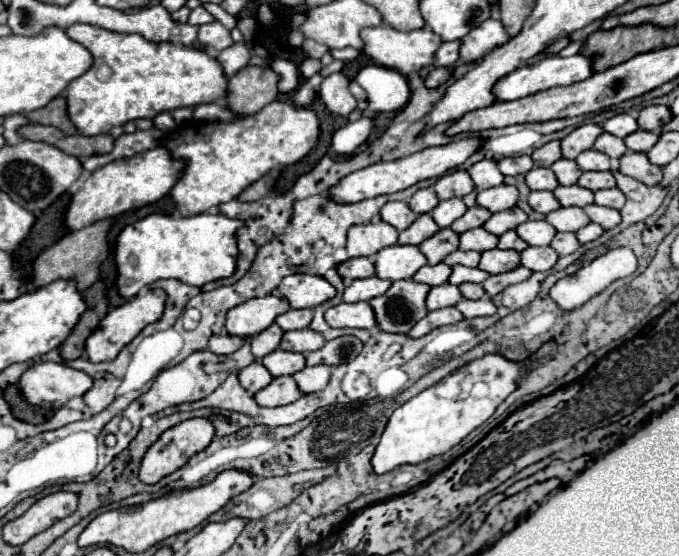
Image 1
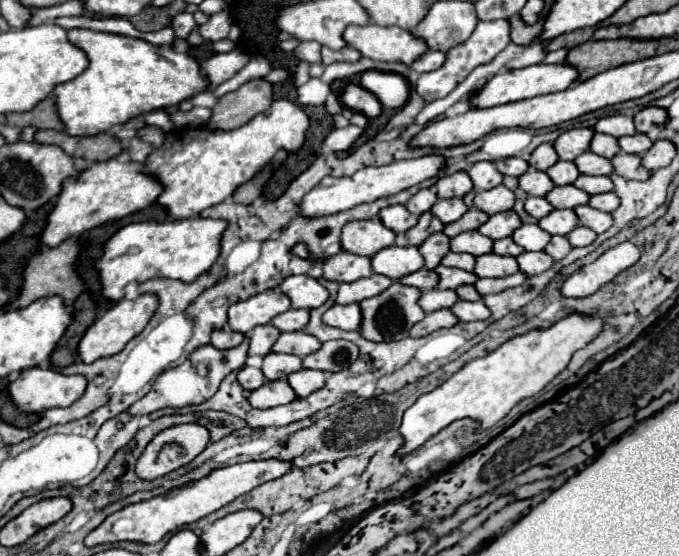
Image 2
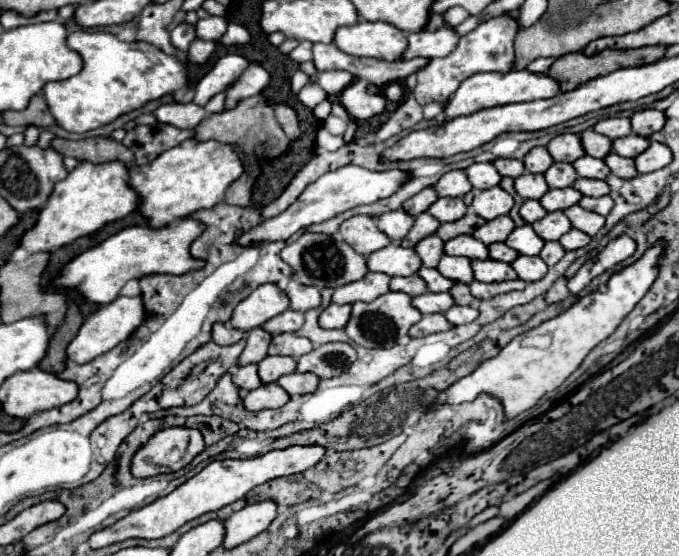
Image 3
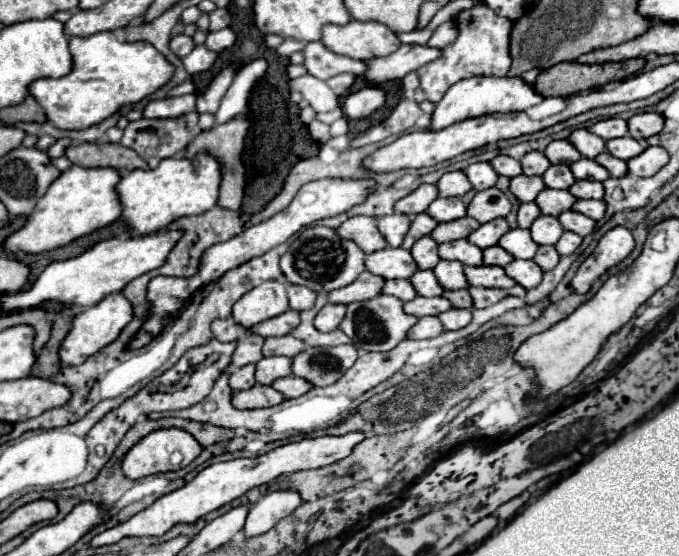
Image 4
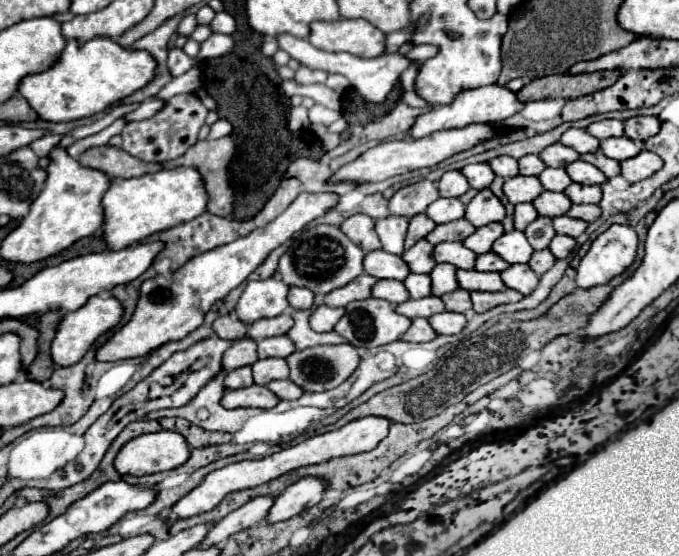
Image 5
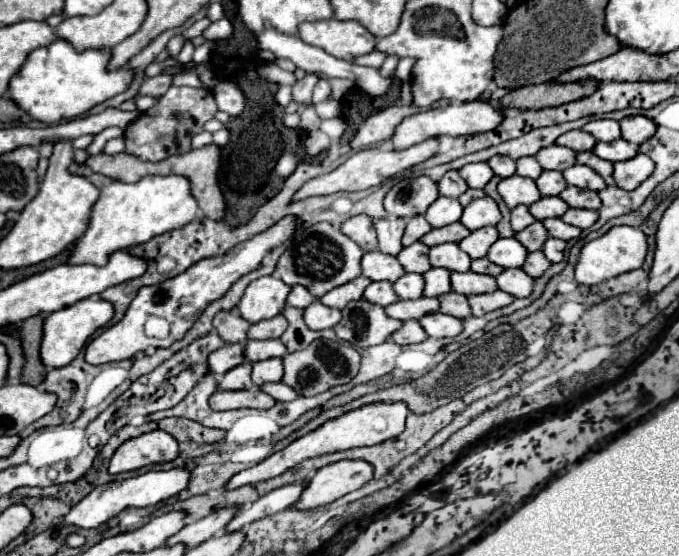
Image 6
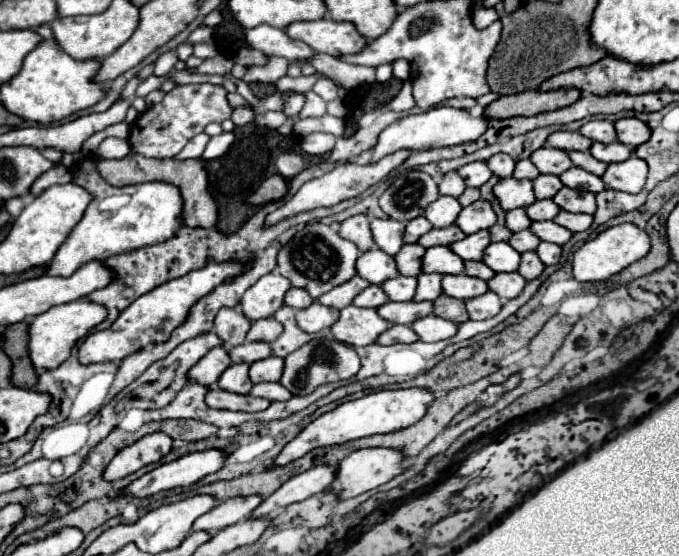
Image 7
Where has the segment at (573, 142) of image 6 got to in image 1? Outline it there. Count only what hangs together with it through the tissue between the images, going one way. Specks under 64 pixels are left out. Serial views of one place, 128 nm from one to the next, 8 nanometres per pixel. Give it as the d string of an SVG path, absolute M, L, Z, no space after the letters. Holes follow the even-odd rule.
M604 132L604 134L600 134L600 136L596 138L594 148L596 148L598 152L608 154L610 158L620 158L620 156L624 156L626 150L628 150L628 148L624 146L624 140L622 140L622 138L616 138L616 136L608 134L608 132Z

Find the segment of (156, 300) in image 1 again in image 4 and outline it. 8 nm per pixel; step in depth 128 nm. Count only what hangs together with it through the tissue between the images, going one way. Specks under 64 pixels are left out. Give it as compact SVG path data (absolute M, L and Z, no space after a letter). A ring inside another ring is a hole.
M120 292L110 294L110 296L102 298L98 304L94 304L94 306L86 308L84 312L76 314L74 320L72 320L72 328L70 328L68 336L60 344L60 360L62 360L62 364L70 364L70 366L82 364L92 354L96 354L100 348L114 342L118 338L118 334L122 332L122 328L130 320L132 320L132 306L128 304L128 300L124 300L124 296Z

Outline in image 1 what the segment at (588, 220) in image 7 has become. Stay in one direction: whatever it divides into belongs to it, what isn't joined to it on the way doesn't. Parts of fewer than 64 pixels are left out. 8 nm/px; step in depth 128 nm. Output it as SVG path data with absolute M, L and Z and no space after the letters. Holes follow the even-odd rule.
M610 188L610 190L598 190L594 194L594 202L598 206L608 206L608 208L616 208L620 210L626 202L626 196L618 190L618 188Z

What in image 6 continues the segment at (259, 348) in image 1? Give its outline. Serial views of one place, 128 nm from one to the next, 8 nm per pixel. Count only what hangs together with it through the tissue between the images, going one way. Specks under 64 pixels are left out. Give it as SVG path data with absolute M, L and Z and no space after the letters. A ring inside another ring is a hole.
M224 344L208 356L208 372L214 376L222 376L242 362L242 344Z

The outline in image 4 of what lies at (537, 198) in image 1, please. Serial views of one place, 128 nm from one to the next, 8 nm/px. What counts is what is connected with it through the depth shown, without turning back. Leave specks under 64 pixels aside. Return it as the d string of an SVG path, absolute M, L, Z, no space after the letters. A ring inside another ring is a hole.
M534 202L528 204L520 204L518 210L518 226L520 228L530 228L530 224L540 216L540 208Z

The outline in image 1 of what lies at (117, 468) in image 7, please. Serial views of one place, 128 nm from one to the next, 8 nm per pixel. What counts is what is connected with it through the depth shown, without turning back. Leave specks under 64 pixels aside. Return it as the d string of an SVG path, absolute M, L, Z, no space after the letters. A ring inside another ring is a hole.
M192 418L192 420L184 420L172 428L168 428L146 452L146 456L142 458L142 466L140 466L140 480L146 484L156 484L160 478L172 474L174 470L182 468L194 454L202 452L210 440L214 438L214 426L208 418Z

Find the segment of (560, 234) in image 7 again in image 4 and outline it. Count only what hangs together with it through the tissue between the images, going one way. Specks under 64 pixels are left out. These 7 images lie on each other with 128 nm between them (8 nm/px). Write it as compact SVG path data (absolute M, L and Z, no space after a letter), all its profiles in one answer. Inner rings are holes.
M566 210L558 216L560 224L564 230L570 230L570 232L576 232L578 236L586 236L594 230L596 222L584 214L578 214L578 212L572 212L572 210Z

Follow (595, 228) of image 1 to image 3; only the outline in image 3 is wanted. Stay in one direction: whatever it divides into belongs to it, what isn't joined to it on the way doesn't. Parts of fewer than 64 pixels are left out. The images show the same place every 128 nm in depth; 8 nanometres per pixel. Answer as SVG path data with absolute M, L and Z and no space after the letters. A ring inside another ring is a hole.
M572 228L572 230L570 230L570 232L566 232L558 242L562 244L562 248L564 248L564 250L578 250L578 248L588 246L590 236L588 236L588 234L584 234L584 232L580 232L580 230L576 230L576 228Z

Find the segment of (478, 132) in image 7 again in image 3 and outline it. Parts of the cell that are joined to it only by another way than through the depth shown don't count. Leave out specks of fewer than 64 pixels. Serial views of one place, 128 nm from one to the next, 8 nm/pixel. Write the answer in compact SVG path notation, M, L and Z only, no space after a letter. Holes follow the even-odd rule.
M510 70L510 72L484 72L484 74L476 74L470 76L468 80L464 80L458 90L448 98L446 106L444 106L444 118L452 120L458 116L468 116L474 114L478 110L484 108L494 108L494 106L504 106L504 104L516 104L516 102L528 102L528 100L546 100L552 98L560 92L560 86L556 80L552 80L546 74L532 74L528 70Z

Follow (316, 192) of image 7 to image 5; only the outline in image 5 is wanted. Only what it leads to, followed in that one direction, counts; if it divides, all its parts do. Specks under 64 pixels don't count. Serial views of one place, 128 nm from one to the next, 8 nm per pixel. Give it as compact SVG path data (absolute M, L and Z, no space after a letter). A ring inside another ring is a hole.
M470 124L466 128L458 128L458 130L440 130L434 132L430 136L424 136L420 140L394 140L394 142L382 142L370 150L366 150L364 154L360 154L356 160L344 164L340 170L334 172L334 176L328 178L328 182L382 182L386 178L398 176L398 174L406 174L418 168L426 168L426 166L436 166L442 160L450 158L456 152L468 150L478 142L484 142L488 138L494 136L494 128L490 124Z

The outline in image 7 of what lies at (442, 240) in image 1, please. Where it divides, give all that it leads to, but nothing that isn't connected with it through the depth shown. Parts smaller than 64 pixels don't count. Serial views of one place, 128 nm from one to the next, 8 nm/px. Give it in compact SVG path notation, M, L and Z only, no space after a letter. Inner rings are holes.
M404 244L402 250L394 256L398 274L402 276L420 276L422 274L422 256L424 248L420 244Z

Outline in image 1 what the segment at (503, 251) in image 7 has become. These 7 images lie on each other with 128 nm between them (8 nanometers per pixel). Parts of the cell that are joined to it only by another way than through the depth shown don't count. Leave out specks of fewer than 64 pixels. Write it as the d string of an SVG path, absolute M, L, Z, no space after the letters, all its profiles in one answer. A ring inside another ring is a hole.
M528 220L516 228L516 234L528 244L528 246L548 246L556 234L554 226L550 226L544 220Z

